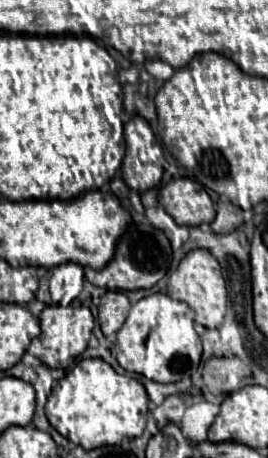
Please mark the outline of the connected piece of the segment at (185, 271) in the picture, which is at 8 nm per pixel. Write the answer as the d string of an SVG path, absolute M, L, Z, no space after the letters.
M193 249L181 259L179 267L169 277L167 295L185 301L195 311L195 323L201 323L207 329L215 329L223 323L227 309L227 285L221 275L219 261L207 249Z

